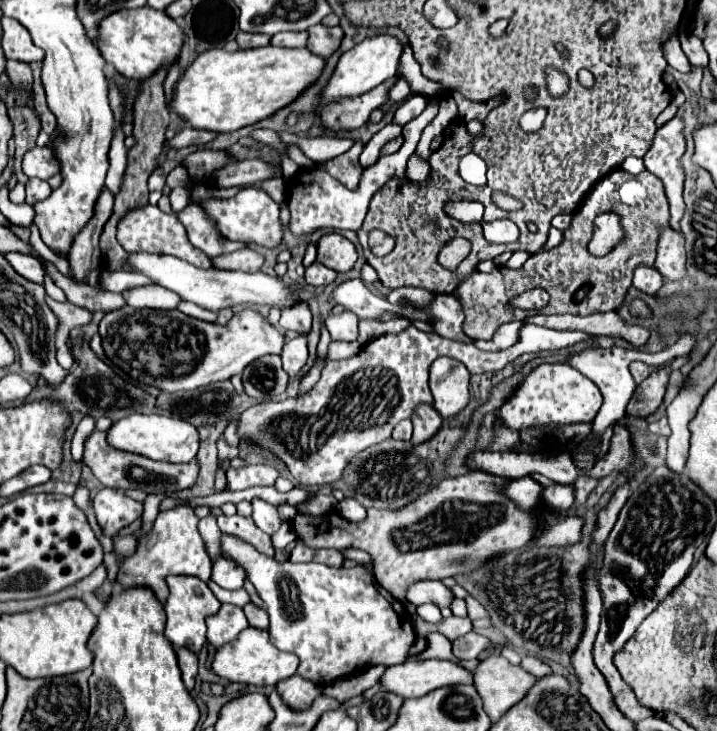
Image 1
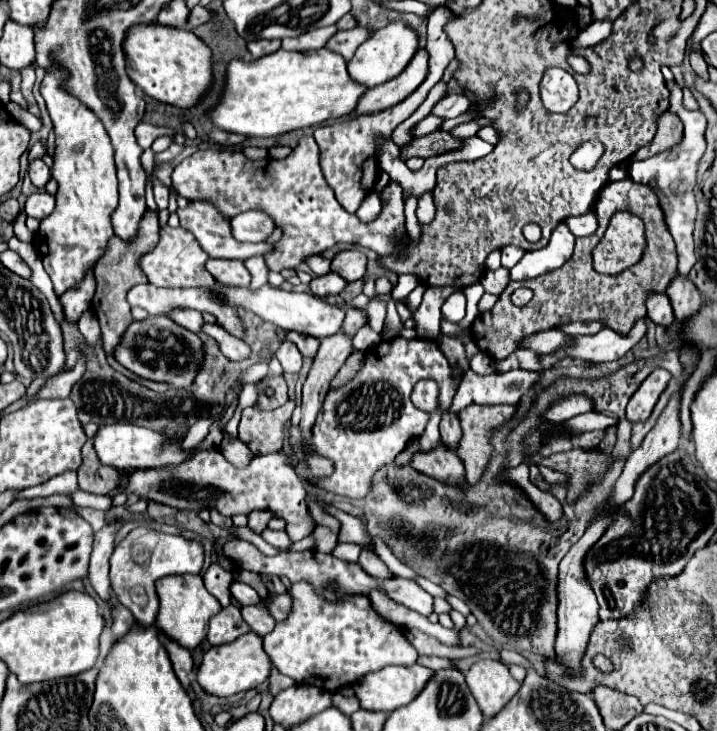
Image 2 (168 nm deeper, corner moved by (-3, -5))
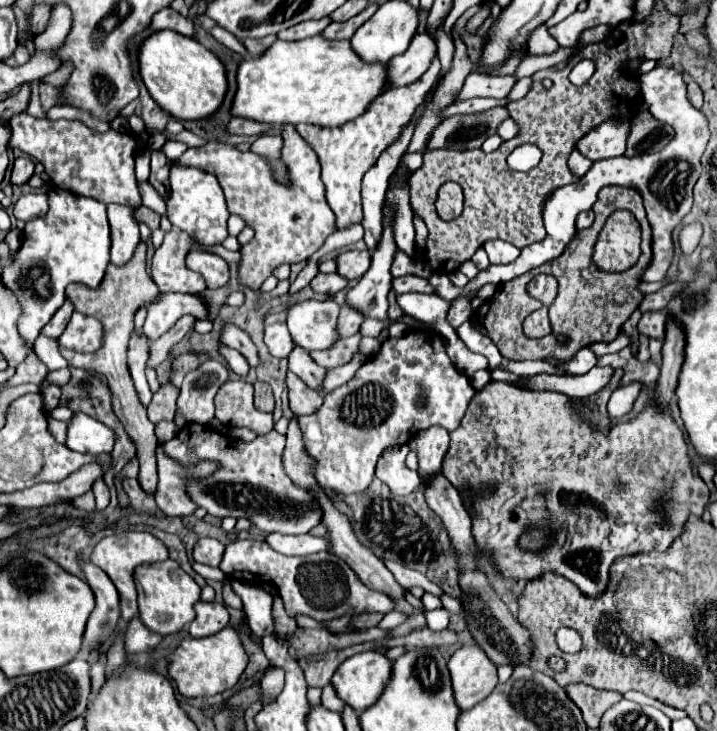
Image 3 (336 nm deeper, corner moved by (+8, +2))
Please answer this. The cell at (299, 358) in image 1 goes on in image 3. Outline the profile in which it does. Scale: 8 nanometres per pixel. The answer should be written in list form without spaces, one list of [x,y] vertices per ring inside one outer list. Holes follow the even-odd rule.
[[[275,322],[271,326],[265,326],[265,344],[269,352],[277,358],[287,358],[295,346],[285,322]]]

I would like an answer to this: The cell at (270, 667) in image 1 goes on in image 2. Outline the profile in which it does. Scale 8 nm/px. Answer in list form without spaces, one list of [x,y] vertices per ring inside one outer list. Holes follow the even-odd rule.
[[[250,631],[228,645],[212,647],[204,655],[196,677],[198,677],[198,683],[202,685],[204,691],[218,695],[218,697],[228,697],[228,695],[234,695],[240,691],[260,687],[266,679],[270,679],[270,675],[272,675],[272,661],[262,647],[262,637],[256,635],[254,631]]]

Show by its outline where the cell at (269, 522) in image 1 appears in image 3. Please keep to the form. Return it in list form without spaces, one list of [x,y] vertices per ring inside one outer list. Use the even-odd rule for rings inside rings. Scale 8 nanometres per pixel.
[[[269,534],[267,542],[271,548],[275,548],[281,554],[287,556],[307,556],[315,552],[327,550],[327,540],[317,538],[311,534],[301,534],[301,536],[285,536],[285,534]]]

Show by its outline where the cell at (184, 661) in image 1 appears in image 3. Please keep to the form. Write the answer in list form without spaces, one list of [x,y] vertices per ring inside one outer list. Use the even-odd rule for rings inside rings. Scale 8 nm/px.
[[[139,616],[131,618],[127,628],[125,628],[125,650],[131,652],[149,652],[161,642],[161,636],[151,632],[149,628],[143,626]]]

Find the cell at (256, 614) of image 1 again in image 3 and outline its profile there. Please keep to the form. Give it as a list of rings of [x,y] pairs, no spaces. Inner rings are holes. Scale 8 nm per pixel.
[[[229,578],[223,580],[223,600],[225,600],[227,606],[241,610],[241,598],[233,592],[233,588],[231,588],[231,580],[229,580]]]

